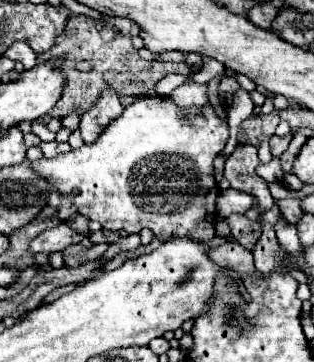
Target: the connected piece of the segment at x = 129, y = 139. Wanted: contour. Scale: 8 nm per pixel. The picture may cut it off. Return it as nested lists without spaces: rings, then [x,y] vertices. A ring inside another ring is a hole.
[[[145,96],[125,106],[125,112],[111,120],[93,144],[83,144],[77,150],[59,154],[55,158],[25,160],[27,166],[49,184],[57,186],[63,198],[77,206],[79,212],[87,214],[89,220],[101,222],[105,230],[141,232],[143,228],[153,230],[157,238],[195,238],[207,240],[215,236],[215,198],[217,182],[213,178],[213,160],[225,148],[229,138],[227,122],[219,120],[211,106],[203,110],[191,110],[187,116],[179,114],[179,108],[161,96]]]

